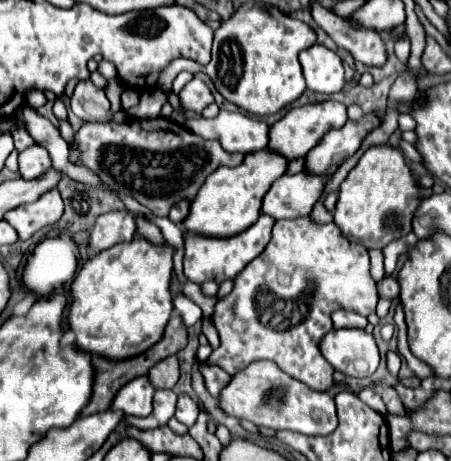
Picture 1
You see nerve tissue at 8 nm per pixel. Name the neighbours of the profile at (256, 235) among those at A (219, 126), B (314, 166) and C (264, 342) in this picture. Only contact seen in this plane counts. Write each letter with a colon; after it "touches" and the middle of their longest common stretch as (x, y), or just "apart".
A: apart
B: apart
C: touches (259, 254)

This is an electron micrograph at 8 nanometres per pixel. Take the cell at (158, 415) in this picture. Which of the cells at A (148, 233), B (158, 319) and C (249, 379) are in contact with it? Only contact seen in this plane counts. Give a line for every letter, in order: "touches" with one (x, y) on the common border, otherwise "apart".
A: apart
B: apart
C: apart

